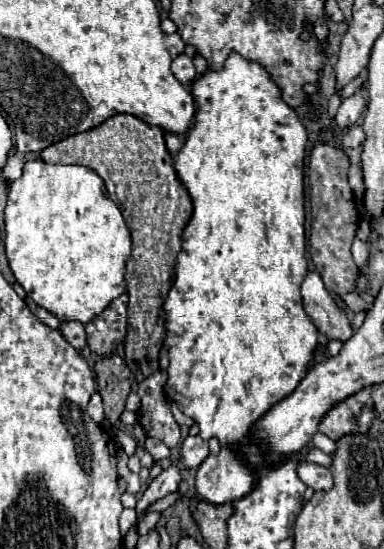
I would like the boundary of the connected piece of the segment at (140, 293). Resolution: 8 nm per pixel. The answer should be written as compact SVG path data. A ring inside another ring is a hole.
M115 114L103 124L99 124L97 128L91 128L81 134L73 134L61 142L47 146L39 156L47 164L81 164L81 166L93 168L103 178L105 186L109 186L111 198L115 200L115 204L119 204L119 210L123 212L123 218L133 238L133 252L131 252L131 258L127 260L127 274L125 274L127 294L129 294L127 306L129 332L124 341L125 357L128 361L135 362L136 354L141 351L138 347L143 347L149 360L157 360L163 348L163 338L165 338L163 308L157 308L157 306L163 306L163 300L167 298L167 292L173 286L173 266L181 250L181 232L193 214L191 198L175 174L173 158L165 148L163 130L159 126L149 126L137 116Z

